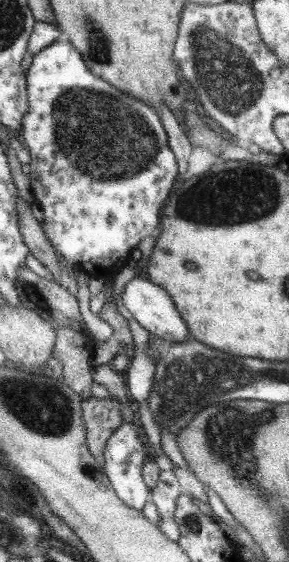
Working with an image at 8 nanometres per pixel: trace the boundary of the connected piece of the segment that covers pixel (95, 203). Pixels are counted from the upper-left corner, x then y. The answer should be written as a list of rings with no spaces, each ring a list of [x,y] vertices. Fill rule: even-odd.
[[[62,38],[50,44],[47,48],[43,48],[41,52],[37,52],[30,58],[27,74],[29,75],[27,90],[30,94],[31,110],[26,114],[26,120],[23,120],[23,128],[19,132],[23,136],[22,143],[27,144],[27,148],[29,148],[31,174],[28,177],[31,179],[35,203],[40,206],[41,211],[45,214],[43,231],[45,231],[53,249],[62,255],[67,263],[71,263],[76,269],[85,271],[90,277],[109,280],[109,276],[117,274],[125,266],[125,262],[129,258],[129,252],[133,248],[137,248],[137,244],[145,236],[152,236],[153,232],[157,230],[159,210],[161,210],[165,198],[168,198],[172,193],[173,182],[176,182],[177,179],[177,155],[171,150],[169,140],[167,140],[169,136],[165,134],[165,130],[161,126],[161,120],[159,120],[161,116],[158,114],[157,108],[139,101],[138,98],[130,94],[123,94],[121,90],[113,88],[106,79],[95,76],[90,67],[86,65],[86,59],[69,40]]]

